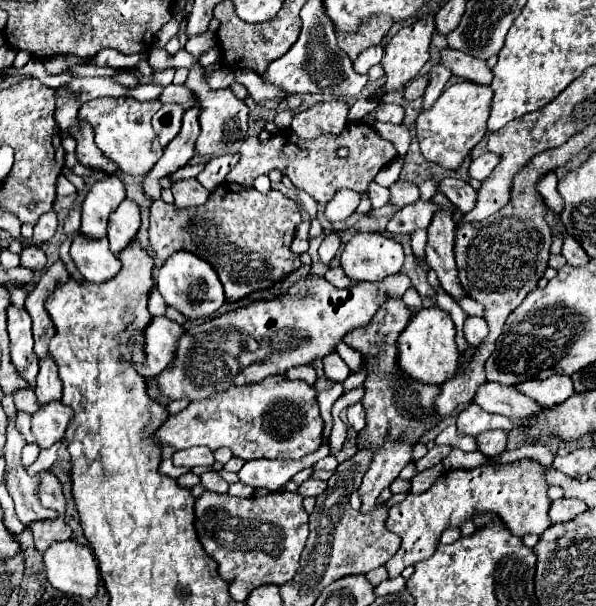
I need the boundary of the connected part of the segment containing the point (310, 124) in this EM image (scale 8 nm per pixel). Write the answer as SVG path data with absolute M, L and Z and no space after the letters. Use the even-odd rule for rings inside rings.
M324 101L310 109L302 109L292 119L292 131L304 139L316 139L322 133L340 135L346 127L348 105L344 101Z

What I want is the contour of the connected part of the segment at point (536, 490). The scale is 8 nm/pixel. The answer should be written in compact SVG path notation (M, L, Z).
M520 459L508 465L482 465L474 469L458 469L442 473L436 483L422 495L408 493L408 497L390 509L386 527L402 537L402 545L396 555L386 563L390 577L398 577L408 565L428 559L440 541L446 527L460 527L464 521L472 519L474 513L490 511L498 515L508 529L524 537L526 533L542 535L550 525L548 509L548 483L544 477L544 467L532 459Z

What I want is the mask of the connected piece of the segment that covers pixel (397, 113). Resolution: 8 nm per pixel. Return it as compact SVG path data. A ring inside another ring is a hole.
M386 103L386 105L378 105L374 111L366 113L360 121L364 121L366 125L374 125L376 121L382 121L382 123L394 123L394 125L400 125L404 119L404 109L400 105L394 105L394 103Z

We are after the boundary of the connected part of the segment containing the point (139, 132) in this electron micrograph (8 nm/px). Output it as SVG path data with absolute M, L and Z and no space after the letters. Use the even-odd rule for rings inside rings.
M102 97L102 99L92 99L88 103L82 103L78 109L78 117L94 127L98 149L108 159L112 159L120 167L120 171L138 177L138 175L146 175L162 155L162 145L156 141L156 133L150 125L152 115L160 107L162 107L160 101Z

